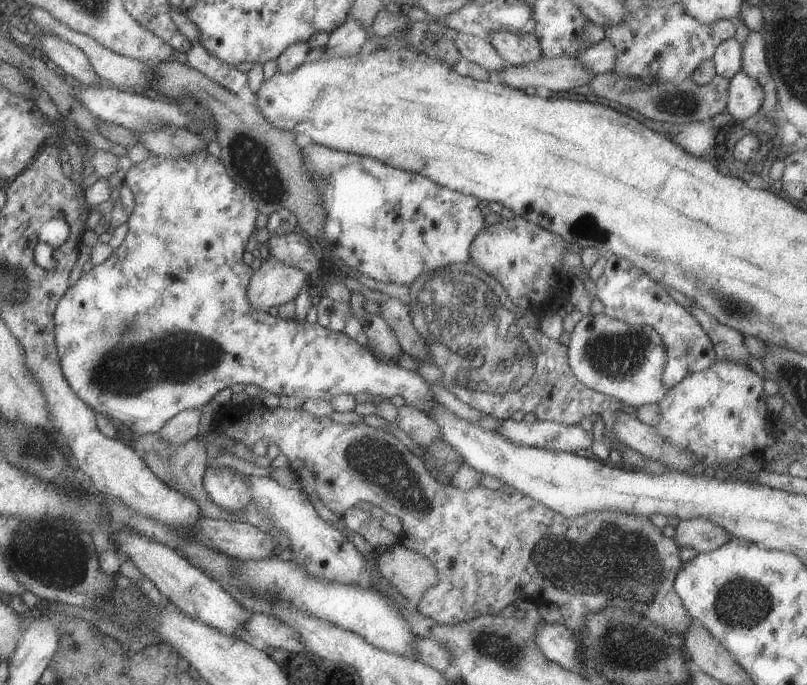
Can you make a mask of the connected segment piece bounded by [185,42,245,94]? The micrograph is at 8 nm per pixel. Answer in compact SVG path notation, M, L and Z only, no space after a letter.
M189 42L189 50L185 52L185 56L189 68L195 68L199 74L211 78L221 88L237 94L237 90L245 86L245 72L239 72L235 66L229 66L215 56L209 56L209 52L205 52L199 42Z

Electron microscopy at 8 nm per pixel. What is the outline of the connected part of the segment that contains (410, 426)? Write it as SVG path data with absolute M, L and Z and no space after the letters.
M407 404L397 408L393 426L405 432L421 448L427 448L433 440L441 440L439 428L433 424L433 420L429 420L425 412L415 410L413 406L407 406Z

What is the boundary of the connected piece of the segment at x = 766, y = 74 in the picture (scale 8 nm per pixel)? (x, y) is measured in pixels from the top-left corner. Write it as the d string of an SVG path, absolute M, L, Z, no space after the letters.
M749 32L745 42L741 44L743 48L743 72L747 72L751 78L755 78L761 86L767 84L771 78L771 68L769 60L765 58L765 40L759 32Z

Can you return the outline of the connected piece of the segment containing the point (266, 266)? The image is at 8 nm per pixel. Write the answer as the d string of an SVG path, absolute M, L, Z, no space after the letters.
M275 258L263 260L261 268L253 272L247 286L247 302L257 312L269 312L273 306L281 306L295 300L307 286L307 274L293 266L287 266Z

